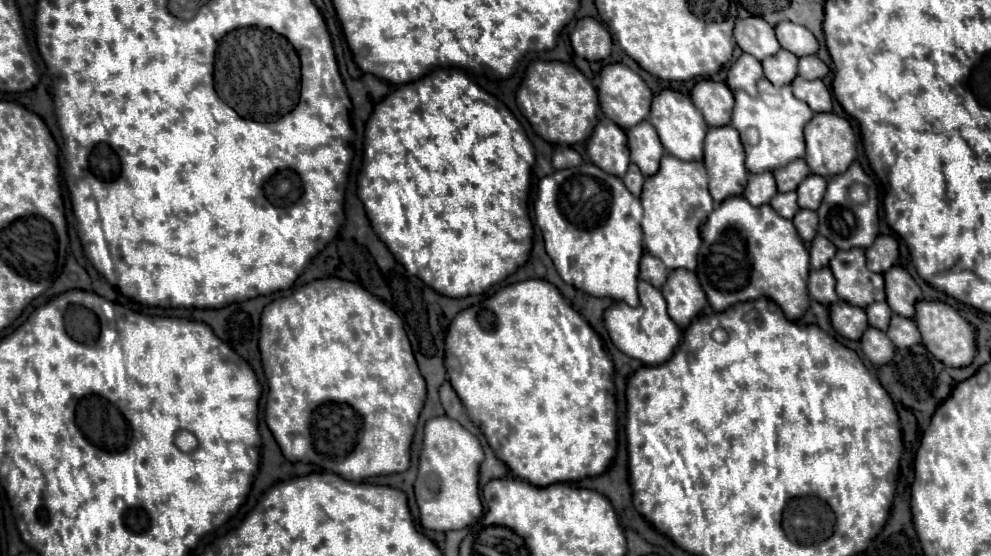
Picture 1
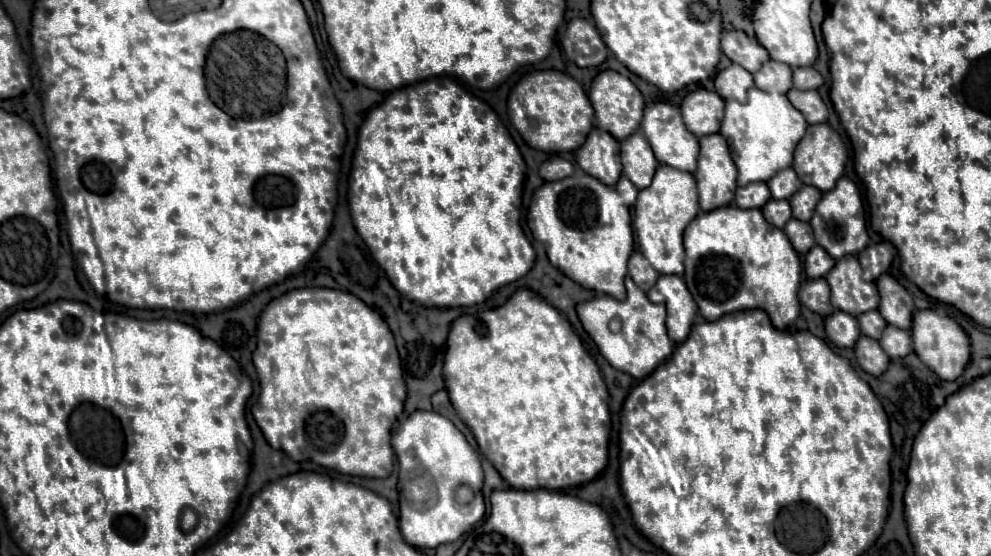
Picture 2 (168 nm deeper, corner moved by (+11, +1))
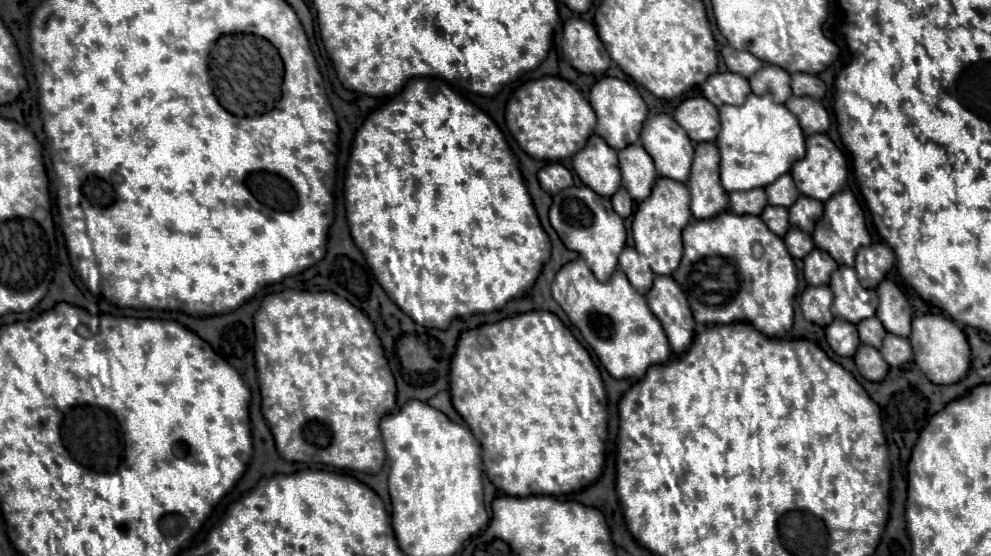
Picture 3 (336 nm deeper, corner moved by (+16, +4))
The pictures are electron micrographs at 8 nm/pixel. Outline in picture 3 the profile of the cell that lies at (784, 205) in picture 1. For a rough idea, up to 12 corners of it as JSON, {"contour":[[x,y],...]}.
{"contour":[[772,204],[760,218],[772,232],[784,236],[788,230],[788,210]]}

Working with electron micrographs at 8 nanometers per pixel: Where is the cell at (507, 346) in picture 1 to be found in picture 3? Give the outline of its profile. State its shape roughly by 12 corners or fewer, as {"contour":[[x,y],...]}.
{"contour":[[546,310],[466,330],[456,412],[510,496],[604,466],[606,392]]}

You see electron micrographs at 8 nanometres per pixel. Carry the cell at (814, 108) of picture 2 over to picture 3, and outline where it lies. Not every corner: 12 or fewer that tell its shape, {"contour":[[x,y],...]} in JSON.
{"contour":[[790,96],[786,108],[798,116],[806,136],[826,132],[826,108],[810,96]]}

